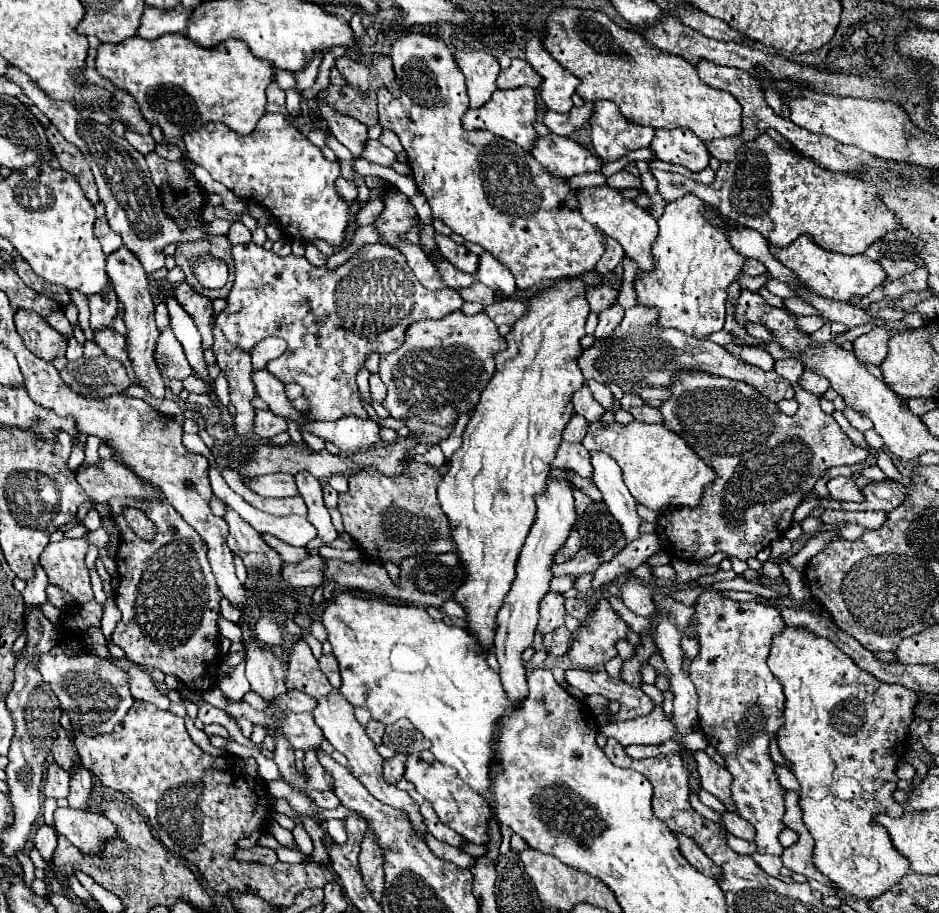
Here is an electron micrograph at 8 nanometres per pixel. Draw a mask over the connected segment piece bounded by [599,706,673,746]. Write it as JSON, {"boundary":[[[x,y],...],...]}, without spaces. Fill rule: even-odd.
{"boundary":[[[655,706],[655,710],[647,716],[625,720],[625,722],[613,722],[599,728],[599,732],[605,738],[615,738],[623,746],[629,744],[661,744],[671,738],[673,724],[665,718],[663,708]]]}

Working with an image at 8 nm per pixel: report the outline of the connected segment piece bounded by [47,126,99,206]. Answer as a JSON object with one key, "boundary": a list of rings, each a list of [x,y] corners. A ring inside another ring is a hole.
{"boundary":[[[49,126],[47,138],[49,138],[49,144],[53,146],[59,168],[75,176],[75,180],[79,182],[79,186],[85,192],[85,198],[95,206],[99,202],[97,186],[93,186],[93,174],[89,174],[89,164],[85,162],[81,150],[77,150],[77,146],[69,146],[69,142],[65,142],[65,138],[61,138],[61,134],[57,134],[55,126]]]}

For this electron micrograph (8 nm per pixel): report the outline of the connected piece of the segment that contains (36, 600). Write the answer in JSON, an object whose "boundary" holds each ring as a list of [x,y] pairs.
{"boundary":[[[37,566],[37,570],[35,570],[35,578],[27,580],[27,588],[23,590],[25,604],[29,604],[29,606],[37,606],[37,604],[47,602],[47,594],[45,594],[47,584],[49,584],[49,582],[47,582],[47,574],[45,574],[45,570],[43,570],[41,566]]]}

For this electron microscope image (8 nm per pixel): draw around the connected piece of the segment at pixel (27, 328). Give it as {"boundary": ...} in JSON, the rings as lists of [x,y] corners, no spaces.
{"boundary":[[[19,310],[15,314],[15,326],[25,346],[39,358],[51,362],[57,356],[65,356],[67,340],[47,326],[47,322],[41,322],[39,314],[33,314],[31,310]]]}

